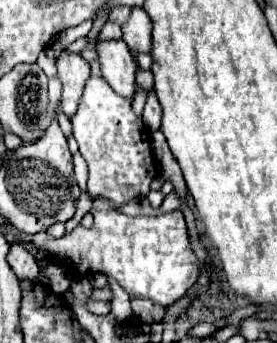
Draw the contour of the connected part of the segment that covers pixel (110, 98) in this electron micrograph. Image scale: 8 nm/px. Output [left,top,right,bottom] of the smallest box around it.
[72,76,158,204]

